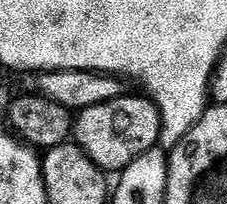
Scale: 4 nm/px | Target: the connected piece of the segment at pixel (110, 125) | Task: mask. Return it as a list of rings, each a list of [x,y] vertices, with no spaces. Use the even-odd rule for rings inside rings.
[[[125,93],[120,99],[105,105],[93,105],[78,112],[74,120],[74,142],[104,173],[122,171],[134,159],[141,157],[141,153],[152,150],[160,142],[163,122],[159,116],[159,107],[152,99],[139,95]]]

